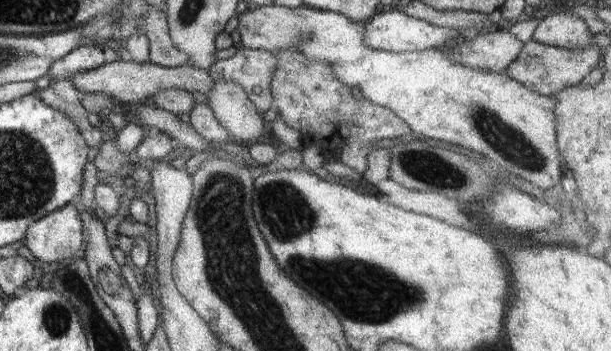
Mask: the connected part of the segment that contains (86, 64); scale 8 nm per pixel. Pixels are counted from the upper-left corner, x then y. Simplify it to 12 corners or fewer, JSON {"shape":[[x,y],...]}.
{"shape":[[87,42],[54,61],[47,75],[68,80],[103,64],[100,45]]}

